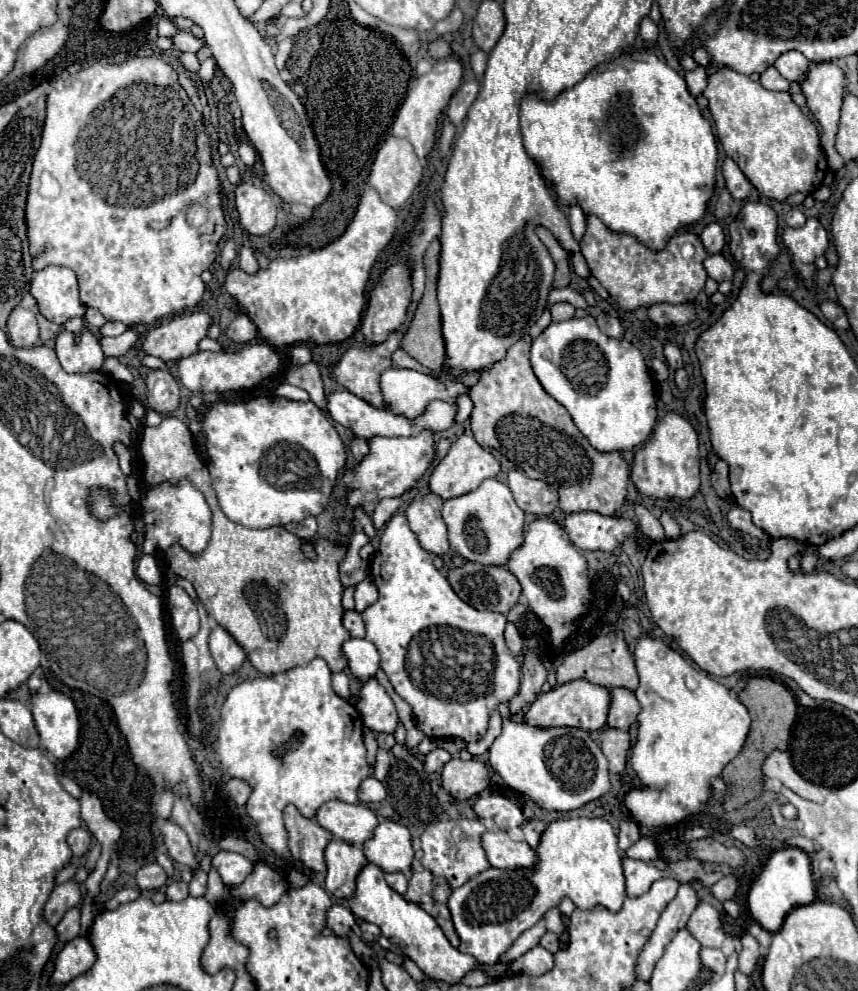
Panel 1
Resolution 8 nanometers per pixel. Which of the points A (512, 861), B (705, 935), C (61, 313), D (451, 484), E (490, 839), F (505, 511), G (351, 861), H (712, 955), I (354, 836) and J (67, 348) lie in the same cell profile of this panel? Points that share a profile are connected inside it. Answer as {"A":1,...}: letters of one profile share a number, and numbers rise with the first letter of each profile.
{"A":1,"B":2,"C":3,"D":4,"E":1,"F":5,"G":6,"H":7,"I":8,"J":9}

